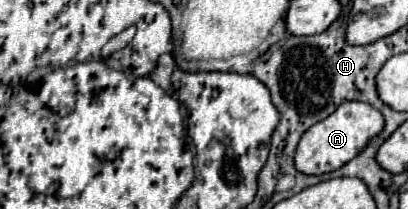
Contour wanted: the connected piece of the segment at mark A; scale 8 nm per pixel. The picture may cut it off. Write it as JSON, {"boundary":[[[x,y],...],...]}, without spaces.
{"boundary":[[[358,100],[344,102],[336,108],[332,116],[314,124],[312,128],[308,128],[308,132],[304,132],[296,148],[294,158],[296,168],[302,174],[328,174],[332,170],[338,170],[352,158],[356,158],[368,146],[368,142],[382,132],[382,128],[384,128],[384,116],[380,110]]]}

